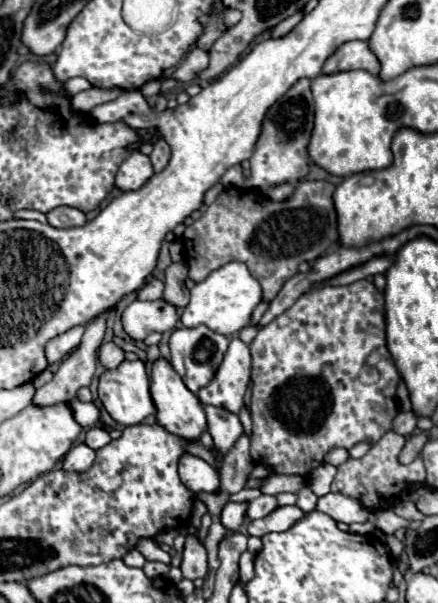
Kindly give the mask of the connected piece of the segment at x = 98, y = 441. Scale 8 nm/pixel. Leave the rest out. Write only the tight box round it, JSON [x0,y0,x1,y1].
[84,427,112,451]

